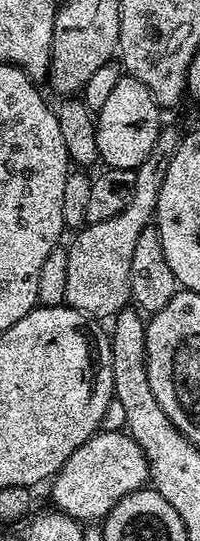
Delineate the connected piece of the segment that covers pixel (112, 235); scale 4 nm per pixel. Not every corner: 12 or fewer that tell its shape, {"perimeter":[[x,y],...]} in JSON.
{"perimeter":[[160,128],[129,203],[66,246],[66,304],[114,318],[181,133]]}

